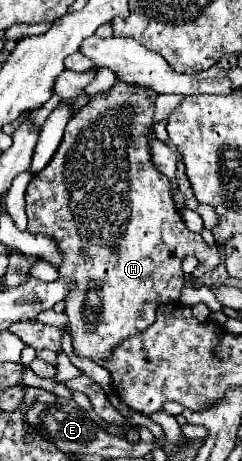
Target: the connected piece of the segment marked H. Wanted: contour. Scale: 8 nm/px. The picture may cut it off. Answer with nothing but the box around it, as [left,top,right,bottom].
[26,81,220,359]

